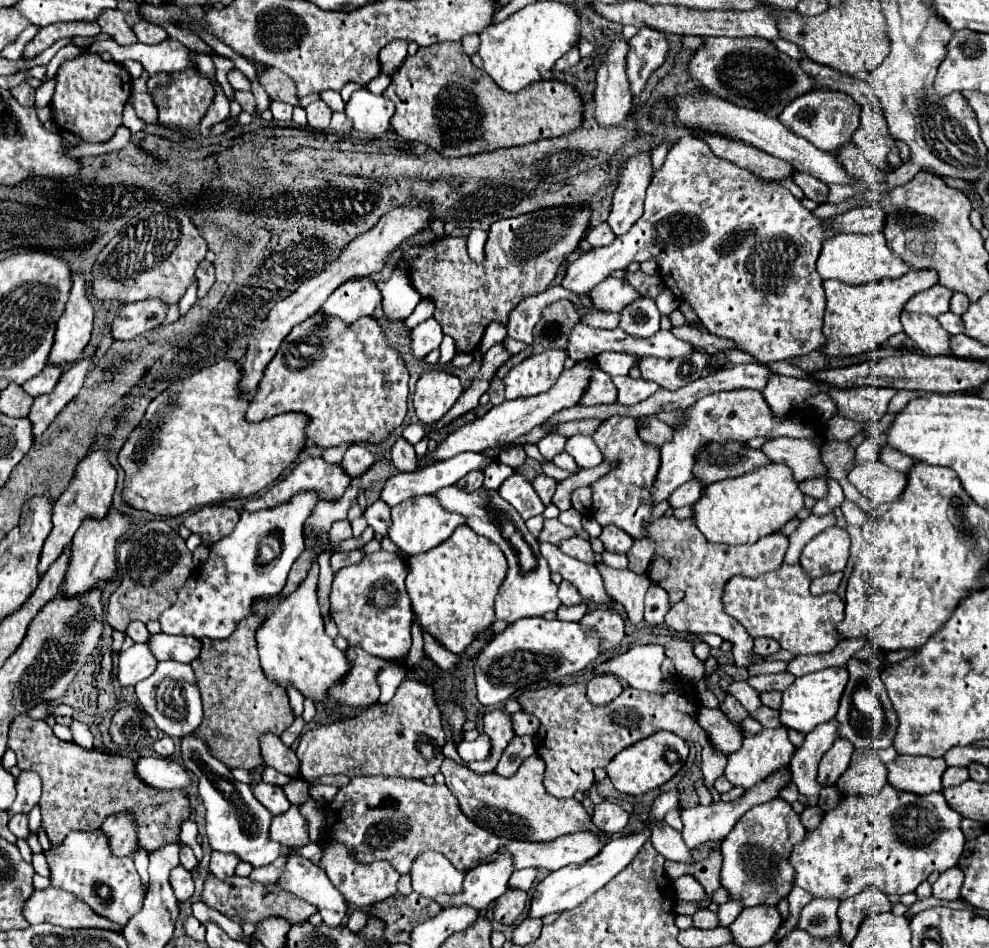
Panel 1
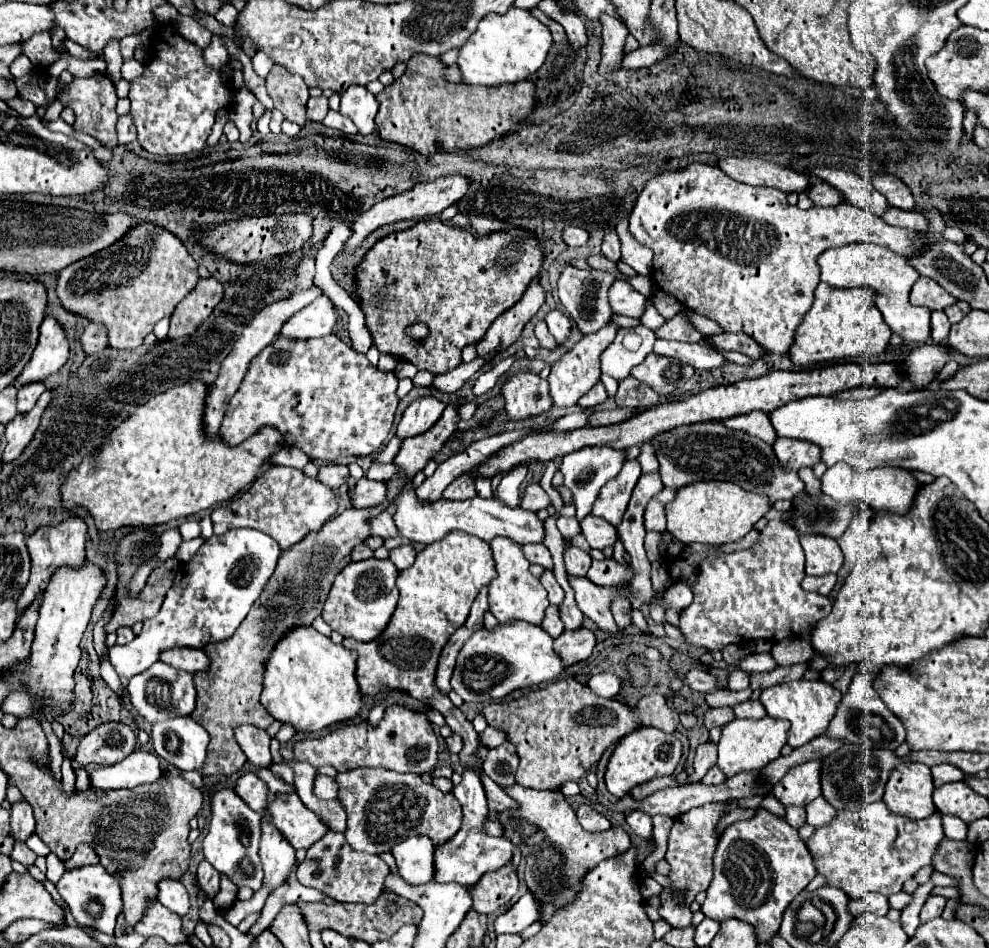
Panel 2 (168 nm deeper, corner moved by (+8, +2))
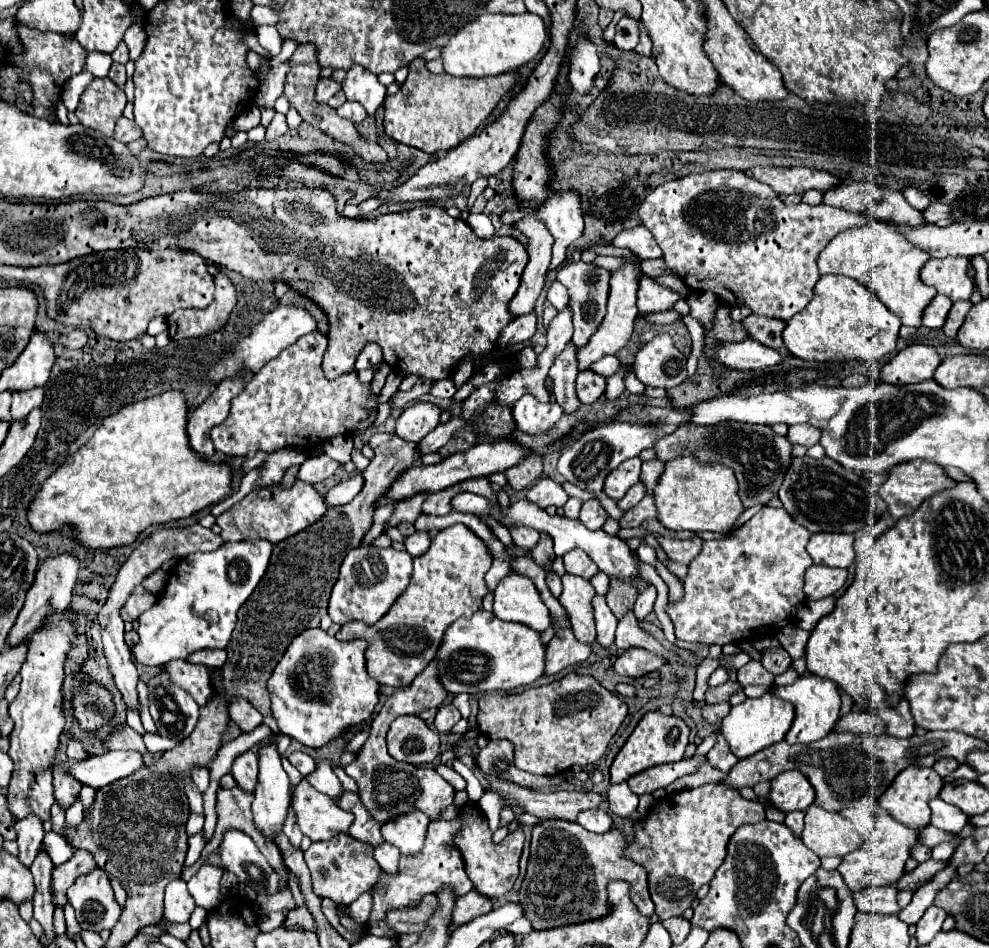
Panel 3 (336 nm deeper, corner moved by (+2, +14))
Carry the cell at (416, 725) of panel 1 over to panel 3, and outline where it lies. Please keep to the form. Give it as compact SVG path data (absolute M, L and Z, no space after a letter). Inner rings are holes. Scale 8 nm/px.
M400 716L390 726L388 752L408 764L430 764L440 754L440 738L418 716Z

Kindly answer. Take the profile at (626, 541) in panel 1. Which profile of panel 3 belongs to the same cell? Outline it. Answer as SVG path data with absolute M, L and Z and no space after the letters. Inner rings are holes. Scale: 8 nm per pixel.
M588 500L582 504L582 510L580 510L580 516L578 520L586 526L586 528L592 528L592 530L600 530L602 524L606 522L608 514L606 510L602 508L602 504L598 500Z

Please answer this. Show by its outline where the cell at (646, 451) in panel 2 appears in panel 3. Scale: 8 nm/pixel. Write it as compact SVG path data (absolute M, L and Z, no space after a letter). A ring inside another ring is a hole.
M658 458L642 464L640 482L644 482L644 486L646 486L646 494L652 494L652 490L654 490L654 486L658 484L658 478L660 478L662 472L664 472L664 462L658 460Z

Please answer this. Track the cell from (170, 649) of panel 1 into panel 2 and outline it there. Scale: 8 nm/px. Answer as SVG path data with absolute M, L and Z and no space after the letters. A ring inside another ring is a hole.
M170 648L170 652L162 652L160 660L190 674L206 670L210 664L208 656L198 648Z

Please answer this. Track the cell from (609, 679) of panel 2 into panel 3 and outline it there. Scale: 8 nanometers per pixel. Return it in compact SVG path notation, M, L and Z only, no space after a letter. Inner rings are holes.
M630 648L628 652L616 658L614 672L620 676L628 676L628 678L640 678L648 672L660 670L664 664L666 664L664 658L658 654L652 654L644 648Z

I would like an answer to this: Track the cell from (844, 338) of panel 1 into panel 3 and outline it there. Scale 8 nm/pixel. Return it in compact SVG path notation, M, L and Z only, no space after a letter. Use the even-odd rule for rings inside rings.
M820 276L812 302L788 320L782 340L786 350L816 362L876 362L896 348L902 322L864 284L846 276Z

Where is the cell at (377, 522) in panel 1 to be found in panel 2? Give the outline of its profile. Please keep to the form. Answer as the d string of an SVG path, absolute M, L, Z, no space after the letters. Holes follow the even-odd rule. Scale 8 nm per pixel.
M382 510L378 516L370 518L370 530L372 530L372 536L380 536L380 538L392 538L392 536L398 536L396 532L396 524L392 520L392 514L388 510Z

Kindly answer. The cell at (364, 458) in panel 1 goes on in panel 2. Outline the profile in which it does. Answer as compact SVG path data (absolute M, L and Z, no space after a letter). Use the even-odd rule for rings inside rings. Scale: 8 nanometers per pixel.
M328 464L322 466L318 472L318 480L330 488L342 486L344 482L348 482L348 478L350 478L350 470L346 464Z

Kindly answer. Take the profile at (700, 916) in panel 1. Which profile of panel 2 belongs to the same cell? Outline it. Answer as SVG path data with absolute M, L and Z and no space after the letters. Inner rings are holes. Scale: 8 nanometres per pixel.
M757 795L749 798L742 798L730 802L718 802L700 806L700 808L692 808L690 812L678 816L674 820L674 826L670 830L668 836L668 852L666 852L666 860L670 862L670 880L672 887L676 890L668 890L664 888L660 898L662 898L662 908L660 908L660 916L670 922L674 928L686 928L692 926L692 910L688 908L695 900L698 893L706 891L713 878L713 857L716 850L716 824L722 818L722 814L726 810L732 810L736 806L744 806L744 808L752 808L754 803L759 805L765 795Z

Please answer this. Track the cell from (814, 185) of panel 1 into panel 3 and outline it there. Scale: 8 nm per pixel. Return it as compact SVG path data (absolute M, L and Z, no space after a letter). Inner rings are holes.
M842 182L824 194L822 204L842 208L846 212L864 212L868 206L882 202L882 194L884 190L880 186L868 182Z

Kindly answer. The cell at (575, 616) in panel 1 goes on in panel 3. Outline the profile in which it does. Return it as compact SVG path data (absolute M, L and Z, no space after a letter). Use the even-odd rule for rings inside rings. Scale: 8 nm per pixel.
M564 574L562 576L562 596L560 604L566 608L570 618L570 628L574 636L584 644L594 644L596 630L594 630L594 608L592 608L592 596L596 594L592 584L586 578Z

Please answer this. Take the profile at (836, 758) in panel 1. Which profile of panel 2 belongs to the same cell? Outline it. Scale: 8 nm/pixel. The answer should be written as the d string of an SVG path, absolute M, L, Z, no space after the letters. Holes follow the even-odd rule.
M810 760L806 764L800 764L798 768L792 768L774 788L772 794L784 804L800 804L806 806L814 798L822 794L820 786L820 768L822 760Z

